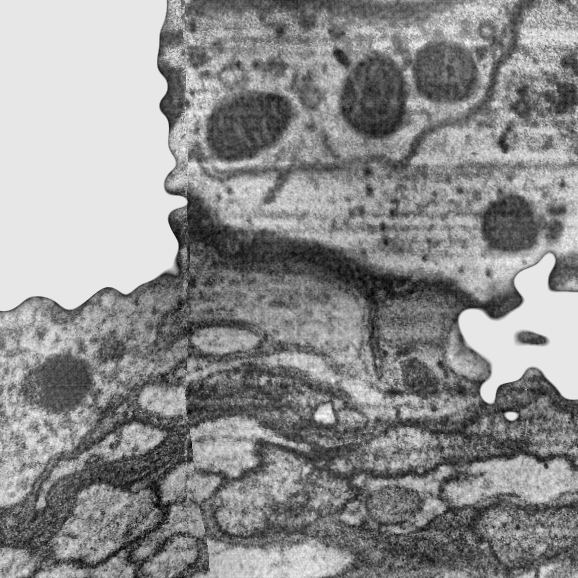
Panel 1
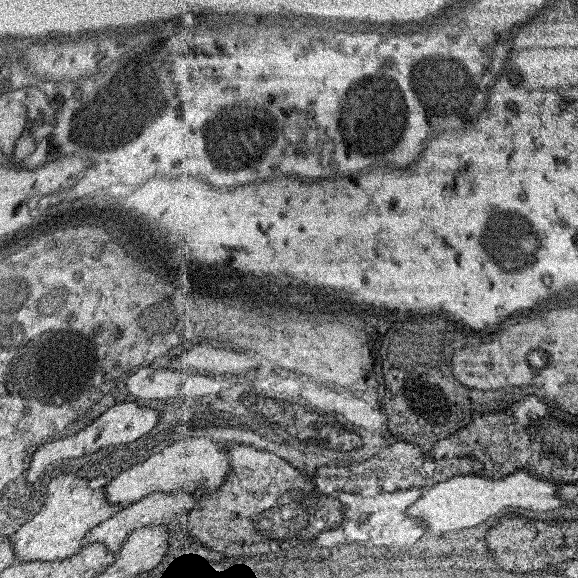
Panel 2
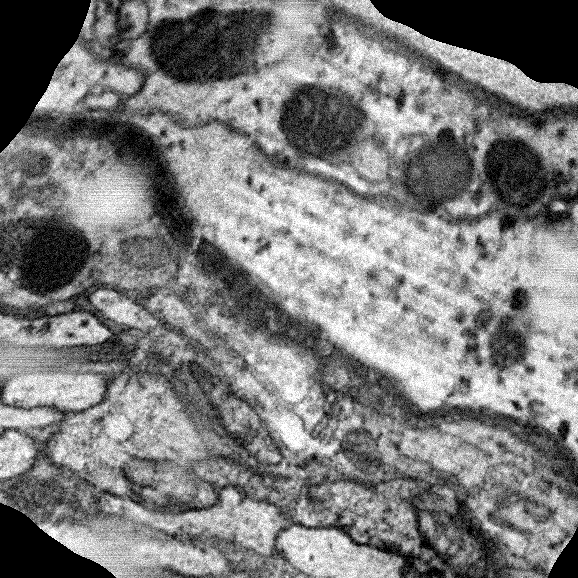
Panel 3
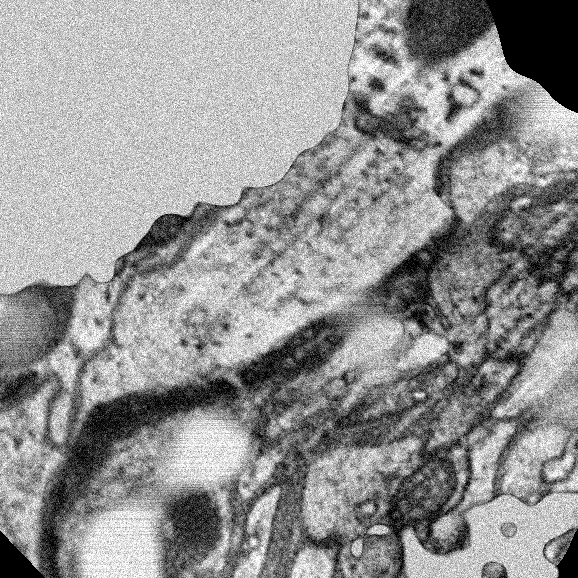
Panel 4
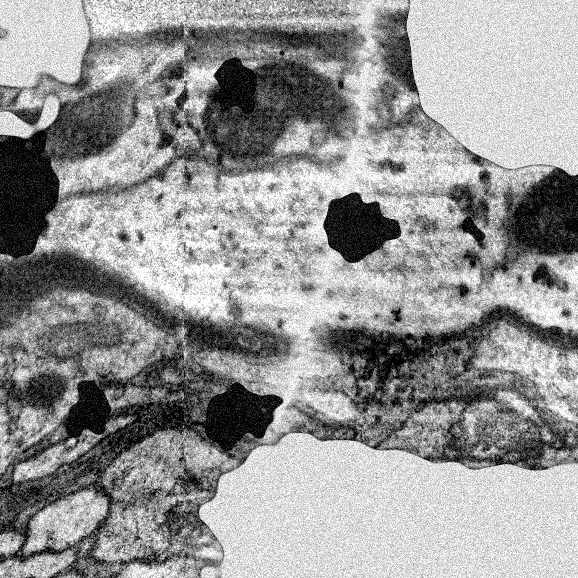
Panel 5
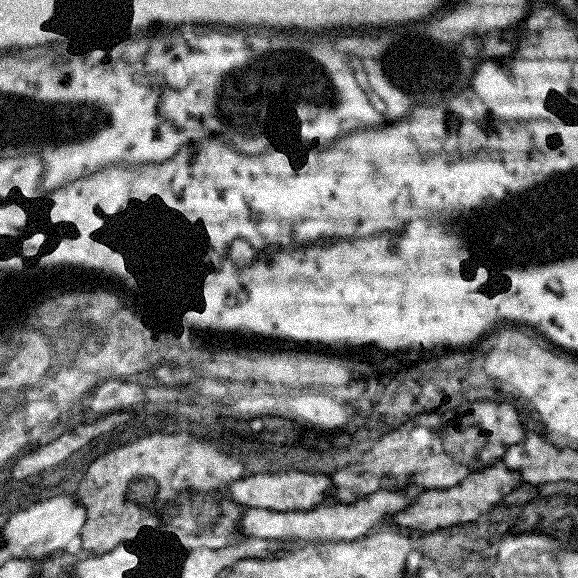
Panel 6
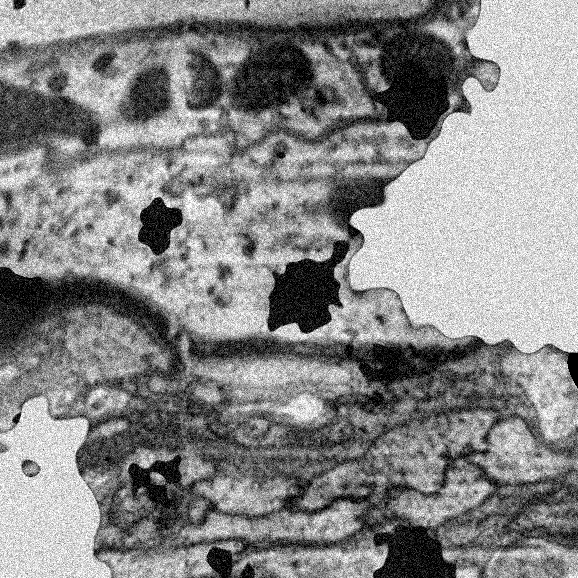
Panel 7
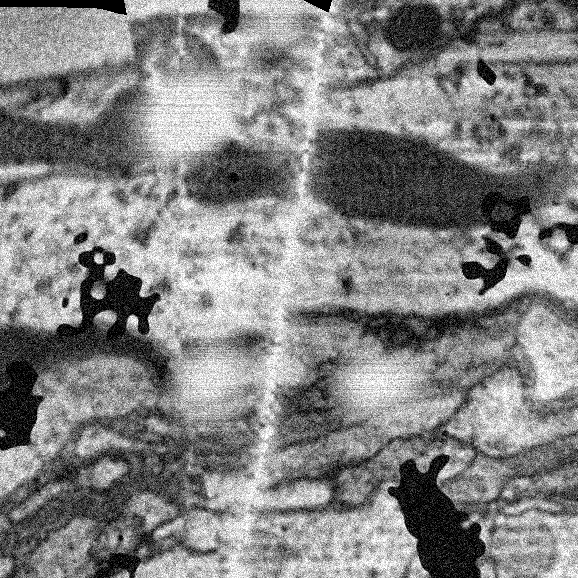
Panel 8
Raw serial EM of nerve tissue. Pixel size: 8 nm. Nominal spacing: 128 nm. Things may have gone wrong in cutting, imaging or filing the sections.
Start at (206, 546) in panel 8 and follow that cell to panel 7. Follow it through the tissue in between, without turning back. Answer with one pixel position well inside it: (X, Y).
(232, 497)

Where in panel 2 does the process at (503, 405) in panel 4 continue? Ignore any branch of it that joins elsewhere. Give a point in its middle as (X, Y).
(467, 501)

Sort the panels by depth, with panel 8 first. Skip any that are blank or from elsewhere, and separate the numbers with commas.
8, 7, 6, 5, 4, 3, 2, 1

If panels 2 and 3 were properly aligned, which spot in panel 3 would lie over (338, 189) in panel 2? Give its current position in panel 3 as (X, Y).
(378, 222)

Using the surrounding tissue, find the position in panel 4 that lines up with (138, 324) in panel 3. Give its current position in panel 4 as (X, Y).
(284, 453)

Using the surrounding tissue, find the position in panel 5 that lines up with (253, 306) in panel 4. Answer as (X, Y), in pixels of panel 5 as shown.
(247, 270)

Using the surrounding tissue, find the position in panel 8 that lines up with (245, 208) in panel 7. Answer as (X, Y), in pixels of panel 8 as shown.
(239, 199)

